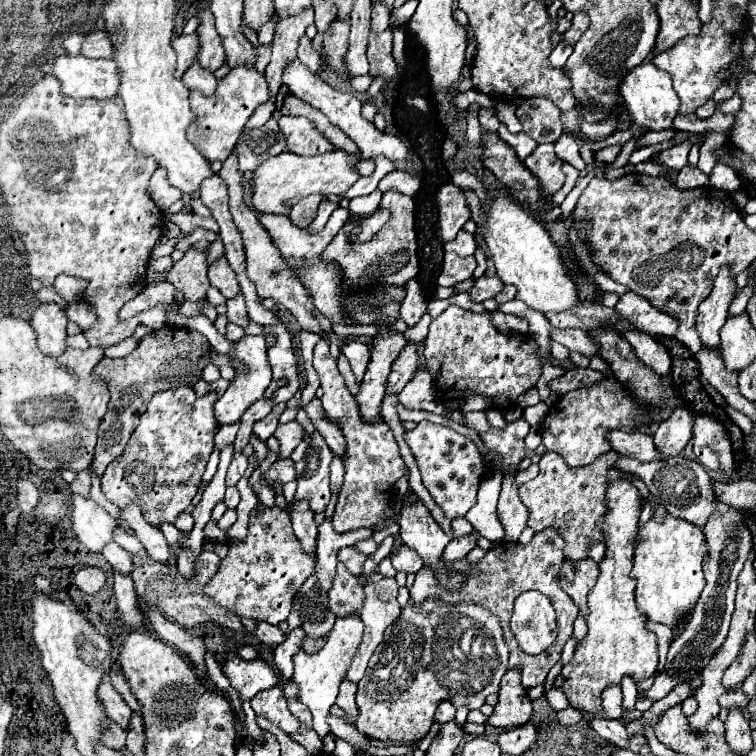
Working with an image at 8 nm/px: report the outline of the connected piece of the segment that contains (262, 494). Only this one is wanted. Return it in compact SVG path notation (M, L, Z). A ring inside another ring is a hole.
M257 468L252 473L251 477L249 478L249 484L255 490L258 499L260 500L263 505L266 507L273 507L275 506L275 496L274 491L272 488L268 488L262 486L257 479L260 478L260 470Z

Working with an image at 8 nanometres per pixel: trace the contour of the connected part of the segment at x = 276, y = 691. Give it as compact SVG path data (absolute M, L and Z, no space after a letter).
M280 687L264 689L258 695L252 697L252 709L256 711L258 717L264 717L272 721L276 727L280 727L284 733L298 733L300 731L300 721L288 711L284 693Z

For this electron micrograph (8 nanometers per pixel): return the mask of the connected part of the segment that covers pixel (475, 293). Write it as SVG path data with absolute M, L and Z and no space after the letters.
M484 275L484 277L480 277L480 279L474 283L474 287L470 289L470 297L472 297L474 301L484 301L484 299L496 297L496 295L500 293L500 289L504 289L504 283L500 281L498 275L492 275L492 277Z

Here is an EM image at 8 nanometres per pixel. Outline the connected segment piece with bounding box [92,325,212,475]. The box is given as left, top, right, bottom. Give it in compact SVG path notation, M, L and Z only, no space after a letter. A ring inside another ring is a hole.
M168 325L168 327L162 327L162 329L146 335L142 349L138 343L138 347L126 357L101 359L94 371L107 382L111 399L98 429L98 440L94 461L92 461L92 467L98 475L102 475L106 465L124 452L132 431L136 429L138 417L146 411L146 405L152 399L152 395L160 389L178 387L178 385L194 387L200 379L192 379L192 377L202 377L202 369L212 363L210 355L212 355L212 345L208 343L208 339L204 339L202 333L186 329L186 327ZM172 351L174 351L174 357L172 357ZM168 353L170 353L170 357L166 357ZM166 361L170 365L164 365Z

